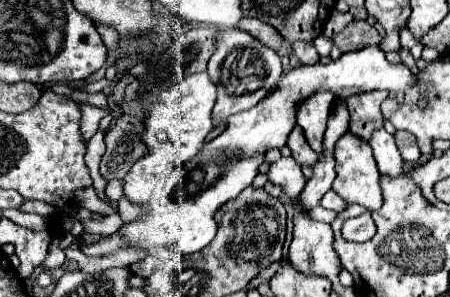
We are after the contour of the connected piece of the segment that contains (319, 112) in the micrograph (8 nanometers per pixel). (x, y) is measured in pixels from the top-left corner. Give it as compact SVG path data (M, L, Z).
M317 93L309 99L305 99L303 105L299 105L299 109L297 109L297 125L303 129L303 135L313 151L323 151L323 131L327 129L327 119L329 119L333 101L335 101L335 97L331 93Z

